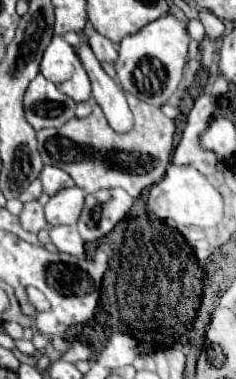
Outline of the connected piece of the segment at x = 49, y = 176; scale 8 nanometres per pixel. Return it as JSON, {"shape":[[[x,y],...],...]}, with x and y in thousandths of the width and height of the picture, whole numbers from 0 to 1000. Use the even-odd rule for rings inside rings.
{"shape":[[[191,435],[174,462],[165,462],[174,483],[182,483],[182,504],[216,520],[233,515],[242,504],[275,499],[275,493],[301,493],[309,488],[309,472],[267,451],[267,446],[242,446],[225,435]]]}

